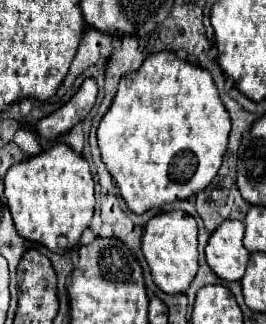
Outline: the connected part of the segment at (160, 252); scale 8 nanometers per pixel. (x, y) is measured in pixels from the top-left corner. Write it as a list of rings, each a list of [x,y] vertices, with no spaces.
[[[183,210],[161,212],[153,216],[143,234],[143,256],[151,268],[153,282],[167,294],[179,294],[189,288],[197,274],[197,222]]]

